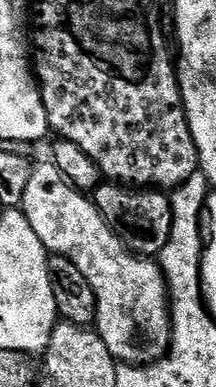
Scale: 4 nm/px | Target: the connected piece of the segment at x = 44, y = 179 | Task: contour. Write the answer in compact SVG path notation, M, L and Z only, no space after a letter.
M51 165L37 166L30 173L30 181L26 184L26 197L22 204L26 221L38 233L38 241L53 255L61 255L70 261L90 281L90 289L96 298L96 321L94 330L102 337L106 349L112 356L124 365L147 365L157 363L165 358L172 346L172 312L168 298L168 280L160 270L160 264L155 258L141 257L130 251L120 240L111 223L96 208L95 203L85 192L74 189Z

